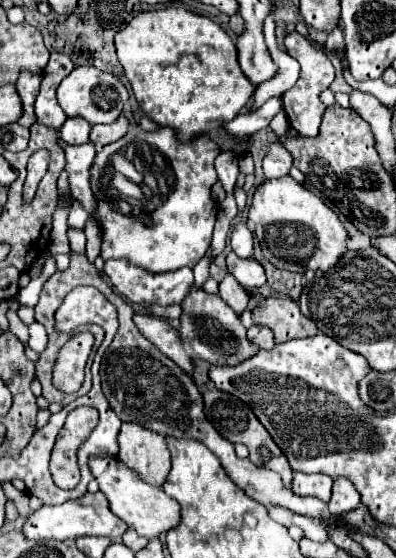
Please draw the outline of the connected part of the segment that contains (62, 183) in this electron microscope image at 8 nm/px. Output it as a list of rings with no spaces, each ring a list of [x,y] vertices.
[[[67,169],[61,171],[59,179],[57,179],[57,189],[59,189],[59,201],[65,205],[65,209],[71,209],[75,199],[71,197],[71,187],[69,187],[69,173]]]

